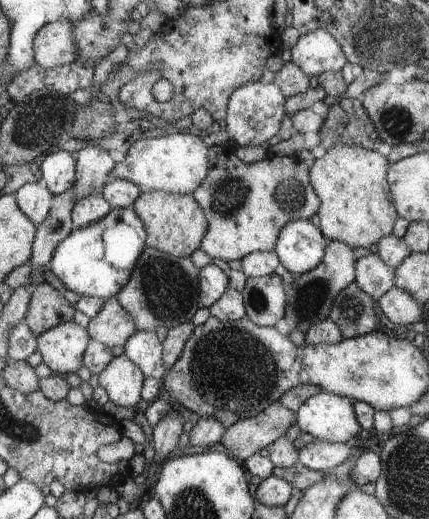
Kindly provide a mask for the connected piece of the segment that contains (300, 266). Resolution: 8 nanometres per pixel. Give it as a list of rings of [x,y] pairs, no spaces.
[[[310,219],[285,224],[274,251],[280,263],[295,275],[302,275],[319,267],[326,251],[325,238]]]

